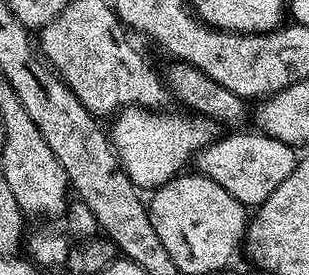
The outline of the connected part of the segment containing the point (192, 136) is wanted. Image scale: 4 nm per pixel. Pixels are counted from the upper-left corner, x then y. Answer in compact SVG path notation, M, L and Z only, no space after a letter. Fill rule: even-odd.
M138 107L120 109L112 120L116 121L112 123L111 129L109 125L111 144L119 154L119 162L140 191L154 191L180 176L184 172L183 164L186 161L188 164L199 150L216 140L216 126L208 118L198 115L178 117L175 113L167 112Z

